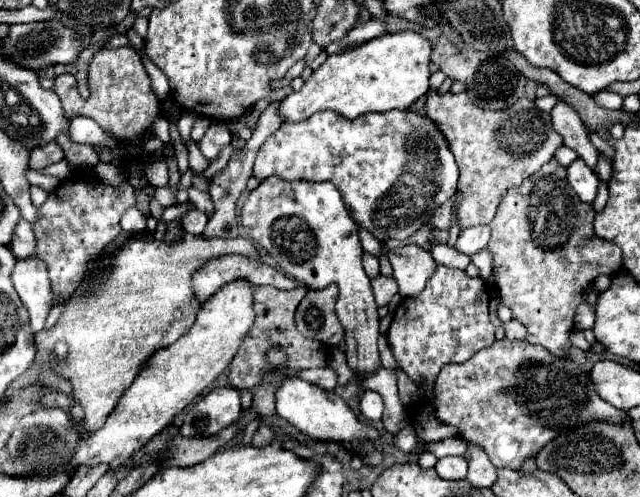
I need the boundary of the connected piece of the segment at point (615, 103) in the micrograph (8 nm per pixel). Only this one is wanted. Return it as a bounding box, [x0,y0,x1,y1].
[595,92,623,110]

